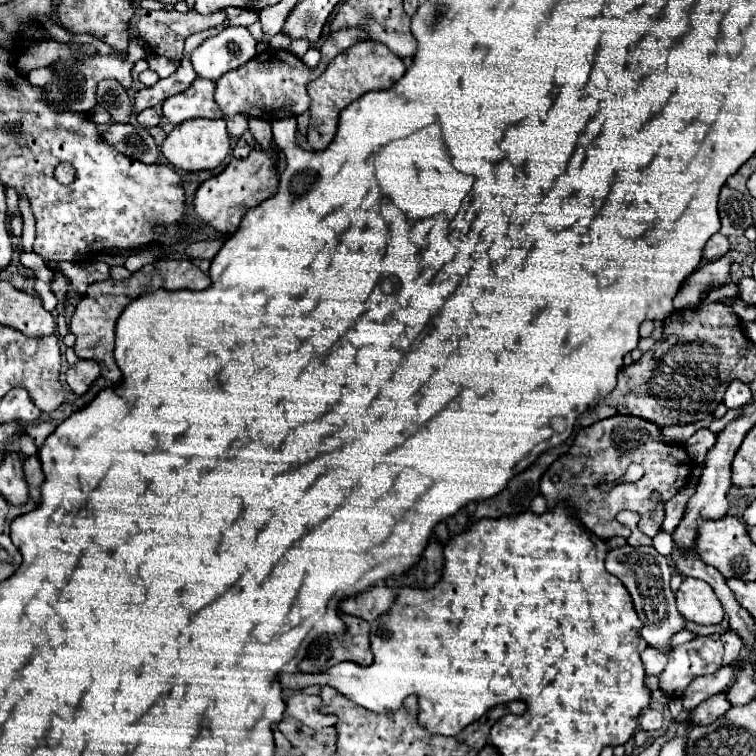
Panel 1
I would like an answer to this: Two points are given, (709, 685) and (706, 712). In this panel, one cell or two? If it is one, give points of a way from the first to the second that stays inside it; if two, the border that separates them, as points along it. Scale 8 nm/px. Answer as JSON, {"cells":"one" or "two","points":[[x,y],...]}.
{"cells":"two","points":[[690,714],[702,702],[704,702],[704,700],[707,700],[708,698],[711,698],[712,696],[719,694],[720,692],[727,691]]}

